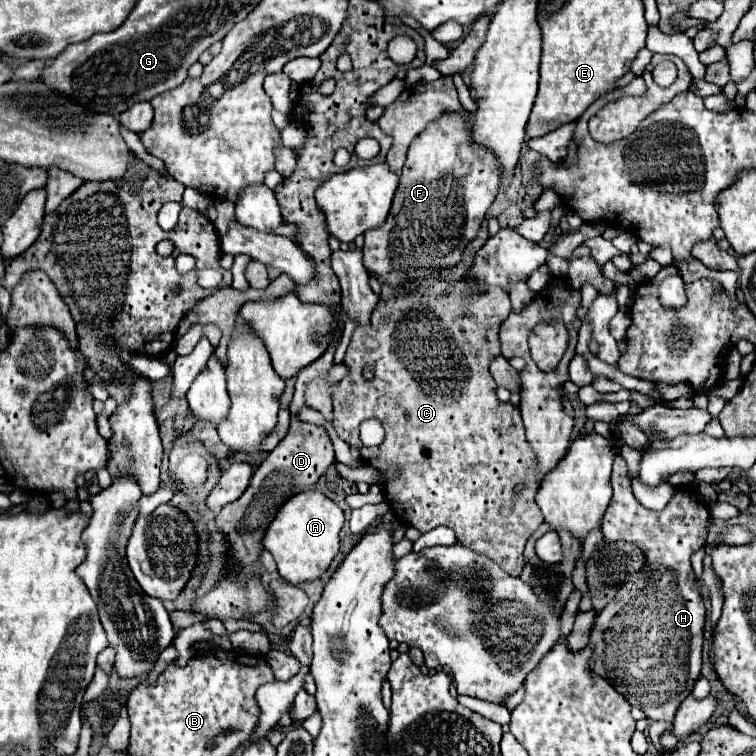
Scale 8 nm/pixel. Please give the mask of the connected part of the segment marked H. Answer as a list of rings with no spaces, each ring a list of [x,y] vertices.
[[[616,454],[614,458],[614,472],[612,472],[612,486],[614,496],[606,508],[602,518],[602,532],[608,540],[626,540],[634,542],[646,556],[646,566],[642,568],[644,576],[630,578],[614,596],[610,604],[598,614],[590,646],[594,648],[592,654],[592,670],[604,678],[608,678],[616,690],[632,704],[644,710],[650,720],[664,720],[672,724],[674,712],[678,704],[692,692],[696,680],[700,678],[702,668],[702,644],[704,644],[704,624],[706,624],[706,606],[700,594],[700,586],[696,582],[694,570],[690,566],[690,556],[700,550],[702,542],[700,536],[706,530],[706,522],[710,518],[708,506],[698,494],[688,486],[676,486],[674,498],[662,512],[654,512],[644,508],[632,494],[630,494],[630,478],[626,460]]]

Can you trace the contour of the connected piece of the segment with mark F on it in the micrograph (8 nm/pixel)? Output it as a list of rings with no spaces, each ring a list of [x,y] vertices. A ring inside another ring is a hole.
[[[460,114],[440,116],[440,120],[428,124],[426,132],[422,132],[422,136],[410,144],[386,222],[364,234],[364,266],[390,286],[402,286],[406,280],[424,278],[432,272],[452,268],[460,260],[466,244],[476,238],[486,210],[498,194],[498,188],[498,160],[494,160],[494,152],[486,152],[486,148],[474,148],[474,144],[470,144],[470,122]]]

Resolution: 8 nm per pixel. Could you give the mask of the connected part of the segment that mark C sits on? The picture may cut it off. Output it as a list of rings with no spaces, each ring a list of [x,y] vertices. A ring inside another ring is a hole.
[[[442,278],[412,294],[388,302],[380,300],[370,316],[370,328],[356,328],[346,350],[344,364],[348,376],[334,390],[332,422],[344,442],[360,448],[366,464],[378,470],[400,466],[400,476],[384,484],[384,494],[402,524],[414,526],[422,534],[438,526],[448,526],[456,532],[460,544],[486,554],[510,576],[519,577],[524,568],[526,542],[544,522],[544,516],[535,502],[539,487],[537,457],[530,452],[530,444],[526,444],[520,408],[496,398],[498,384],[488,370],[490,360],[500,356],[498,330],[512,310],[510,298],[502,288],[486,290],[470,292],[466,278]],[[364,366],[374,368],[374,380],[368,382],[362,378]],[[366,418],[378,418],[384,424],[386,438],[380,446],[362,446],[358,426]],[[518,480],[526,480],[526,488],[514,496]]]

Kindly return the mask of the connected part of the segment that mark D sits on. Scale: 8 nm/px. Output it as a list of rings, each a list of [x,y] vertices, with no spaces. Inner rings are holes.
[[[338,338],[332,342],[332,346],[324,352],[324,356],[320,360],[316,360],[314,364],[306,366],[296,380],[296,392],[294,392],[294,400],[290,404],[290,412],[292,412],[292,426],[290,432],[286,434],[286,438],[274,448],[274,452],[268,454],[268,458],[256,468],[250,486],[246,488],[246,492],[232,504],[226,504],[222,508],[222,512],[218,514],[216,522],[222,528],[224,536],[228,538],[230,546],[232,546],[232,558],[238,560],[238,566],[242,566],[242,572],[252,570],[256,558],[260,556],[260,542],[262,536],[270,524],[270,520],[274,520],[276,510],[294,494],[302,492],[302,490],[310,490],[318,478],[328,470],[328,466],[334,462],[334,448],[332,442],[326,434],[326,430],[322,426],[314,426],[314,424],[306,424],[300,422],[296,412],[300,408],[304,408],[304,390],[306,384],[316,378],[320,372],[332,368],[334,364],[334,352],[338,346]]]

